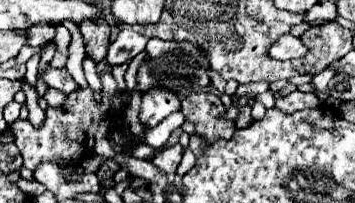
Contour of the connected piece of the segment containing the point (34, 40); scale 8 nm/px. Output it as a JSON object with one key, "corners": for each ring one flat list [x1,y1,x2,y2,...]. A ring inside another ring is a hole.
{"corners":[[37,24,37,26,31,26,25,30,29,34,29,46,41,46,41,44,47,44,53,40,53,24]]}

